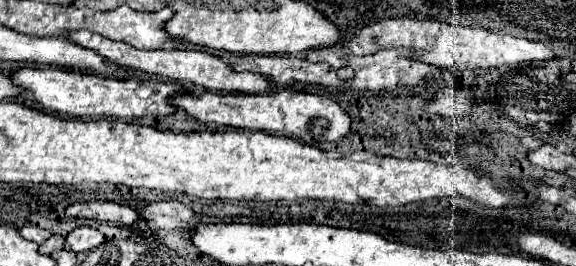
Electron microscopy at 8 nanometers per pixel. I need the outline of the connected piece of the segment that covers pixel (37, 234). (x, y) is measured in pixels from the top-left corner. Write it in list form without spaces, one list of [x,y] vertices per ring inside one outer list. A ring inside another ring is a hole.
[[[23,227],[21,229],[21,235],[25,237],[25,239],[29,239],[29,241],[35,241],[35,243],[43,243],[43,241],[47,241],[49,239],[49,231],[45,231],[45,229],[37,229],[37,227]]]

